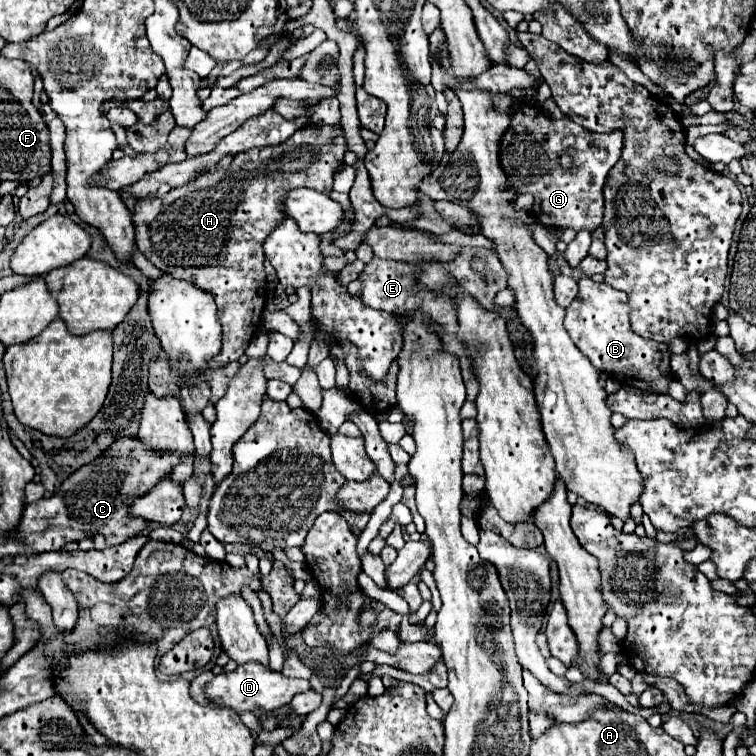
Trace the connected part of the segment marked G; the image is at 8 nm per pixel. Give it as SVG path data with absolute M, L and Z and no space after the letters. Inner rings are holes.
M520 105L512 113L512 123L500 143L500 163L518 195L530 193L536 197L532 213L546 227L570 227L574 231L596 229L604 215L602 185L608 171L620 159L622 133L590 133L582 125L564 119L550 119L540 107ZM568 153L578 165L576 171L564 171L558 165L558 155Z

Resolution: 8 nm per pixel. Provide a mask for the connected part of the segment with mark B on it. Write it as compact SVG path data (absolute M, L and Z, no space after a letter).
M590 277L578 281L578 295L566 307L564 327L570 333L576 347L590 359L598 371L606 371L622 385L648 391L668 393L668 385L674 379L670 369L668 343L656 343L642 339L630 327L630 307L624 291L618 291L606 283L596 283Z

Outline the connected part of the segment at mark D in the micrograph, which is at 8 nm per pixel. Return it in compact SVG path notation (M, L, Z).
M246 663L232 673L222 673L222 675L216 675L212 681L208 681L204 685L204 695L216 707L228 707L228 709L234 709L236 713L242 713L242 711L254 713L258 709L266 709L266 713L270 713L288 705L294 695L308 689L312 687L310 687L310 681L306 679L288 679L282 673L266 669L258 663Z

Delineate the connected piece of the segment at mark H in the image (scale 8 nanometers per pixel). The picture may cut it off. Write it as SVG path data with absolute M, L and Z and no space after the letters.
M306 125L282 145L238 153L228 167L214 165L214 169L206 169L206 173L200 173L194 181L190 181L190 185L174 187L162 197L144 197L134 203L132 221L136 227L136 247L140 253L148 257L162 273L190 281L214 295L218 305L218 319L222 325L222 349L218 357L210 361L212 371L238 361L258 331L266 303L266 297L262 297L266 295L262 243L270 235L270 229L278 227L286 219L286 193L296 187L308 187L328 195L332 191L332 175L342 165L346 149L346 137L340 125Z

